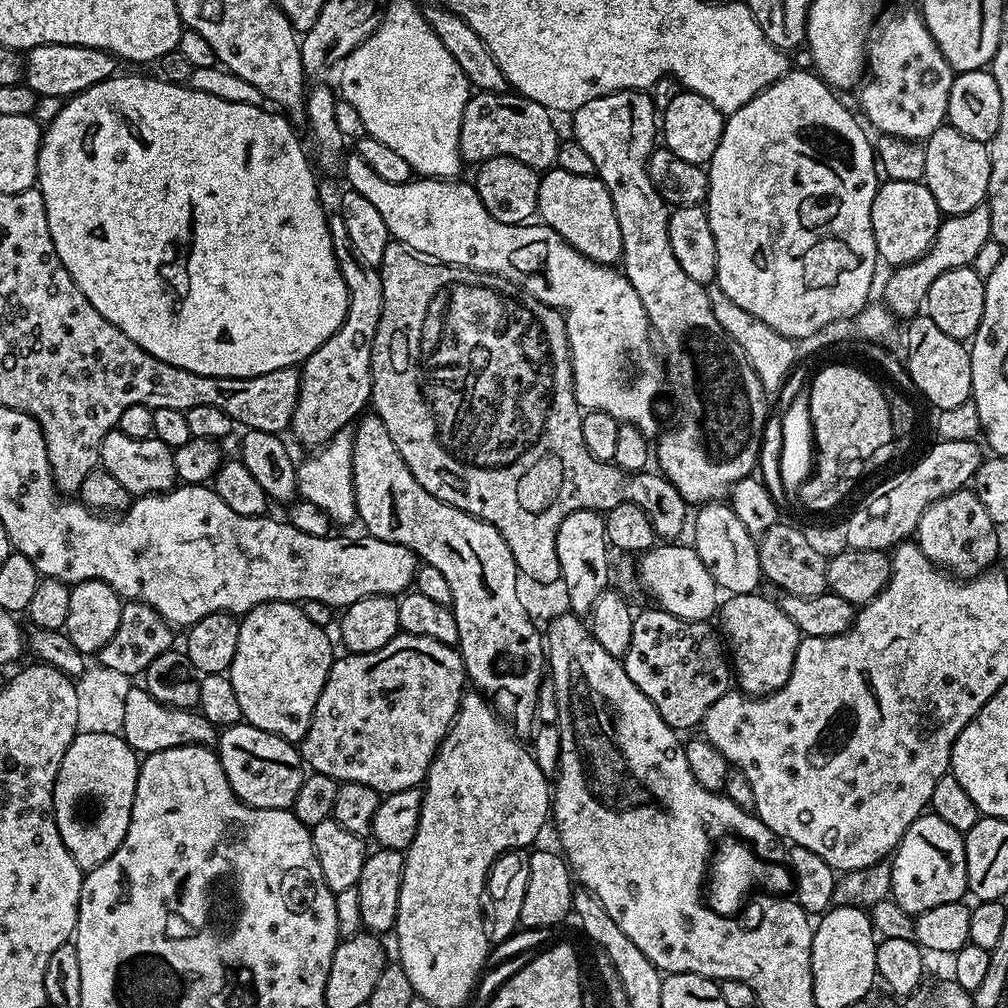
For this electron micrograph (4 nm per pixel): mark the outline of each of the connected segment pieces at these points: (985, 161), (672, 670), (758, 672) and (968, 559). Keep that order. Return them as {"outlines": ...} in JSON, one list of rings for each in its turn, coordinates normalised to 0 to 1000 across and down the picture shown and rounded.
{"outlines":[[[[936,125],[916,144],[918,153],[918,173],[916,183],[927,192],[934,211],[938,215],[953,214],[966,208],[980,196],[984,153],[980,143],[958,137],[948,127]]],[[[654,602],[632,606],[627,632],[617,658],[625,677],[649,696],[653,708],[666,722],[678,724],[697,715],[698,710],[724,685],[724,655],[716,631],[705,618],[678,615]]],[[[755,588],[723,590],[712,605],[728,671],[732,673],[733,684],[738,688],[757,692],[778,681],[787,665],[788,653],[796,634],[794,623],[775,605],[767,594],[754,591]]],[[[967,487],[943,488],[917,508],[907,529],[908,539],[924,560],[938,564],[952,573],[967,573],[983,564],[992,548],[990,522],[978,510],[978,502],[969,494]]]]}

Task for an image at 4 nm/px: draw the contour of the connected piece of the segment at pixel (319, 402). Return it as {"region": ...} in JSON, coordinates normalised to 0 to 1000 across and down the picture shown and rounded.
{"region":[[[336,212],[330,213],[326,217],[325,227],[329,237],[331,256],[335,260],[337,271],[343,280],[345,307],[341,322],[316,347],[308,351],[308,355],[302,358],[297,366],[298,390],[294,396],[294,406],[290,412],[288,429],[291,429],[304,443],[310,444],[306,446],[313,446],[324,440],[331,435],[331,431],[335,431],[335,427],[346,424],[366,404],[369,396],[369,344],[371,343],[371,331],[375,331],[375,319],[379,315],[379,276],[376,265],[359,260],[359,256],[355,256],[355,252],[351,248],[351,240],[347,240],[347,231],[343,229],[343,220],[339,220]]]}

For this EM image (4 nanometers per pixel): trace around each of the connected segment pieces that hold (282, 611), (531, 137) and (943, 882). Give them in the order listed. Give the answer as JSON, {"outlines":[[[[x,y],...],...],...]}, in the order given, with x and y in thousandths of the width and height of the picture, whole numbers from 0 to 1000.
{"outlines":[[[[269,595],[267,599],[257,599],[241,608],[228,670],[232,688],[236,688],[236,696],[245,717],[287,736],[302,733],[304,724],[308,724],[312,700],[315,700],[315,692],[329,664],[331,648],[325,630],[322,624],[312,621],[312,617],[304,613],[301,602],[284,595]]],[[[508,89],[469,90],[464,96],[456,122],[455,158],[460,158],[467,165],[475,165],[491,155],[505,155],[527,167],[543,169],[551,164],[554,145],[558,142],[558,135],[552,132],[548,114],[545,108],[539,107],[534,101]]],[[[914,808],[901,820],[884,850],[883,858],[883,889],[899,906],[912,907],[927,903],[927,899],[938,899],[938,895],[955,894],[960,885],[956,830],[928,808]]]]}

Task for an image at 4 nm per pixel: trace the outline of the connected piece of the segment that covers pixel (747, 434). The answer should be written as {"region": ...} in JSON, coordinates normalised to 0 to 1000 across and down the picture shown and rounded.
{"region":[[[639,89],[606,91],[597,97],[589,97],[589,101],[581,101],[581,105],[566,112],[566,134],[573,145],[577,145],[577,149],[589,157],[591,175],[599,182],[609,200],[619,241],[617,269],[629,288],[633,288],[633,296],[637,296],[637,304],[643,313],[643,324],[649,330],[650,340],[657,350],[658,364],[665,370],[667,389],[672,399],[679,401],[671,422],[664,429],[656,428],[655,438],[652,440],[650,438],[650,459],[651,456],[655,459],[654,467],[684,501],[697,502],[721,493],[730,479],[750,468],[754,436],[758,433],[758,420],[762,417],[763,394],[736,344],[713,322],[705,306],[701,285],[684,276],[681,268],[673,264],[669,248],[665,248],[665,206],[647,184],[643,172],[643,159],[653,143],[653,103],[651,107],[650,101],[643,94]]]}

